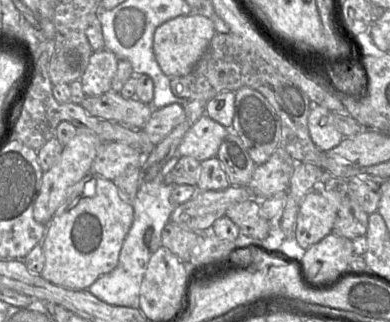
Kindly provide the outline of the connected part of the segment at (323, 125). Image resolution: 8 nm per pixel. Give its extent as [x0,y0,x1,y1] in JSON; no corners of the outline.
[308,102,343,151]

